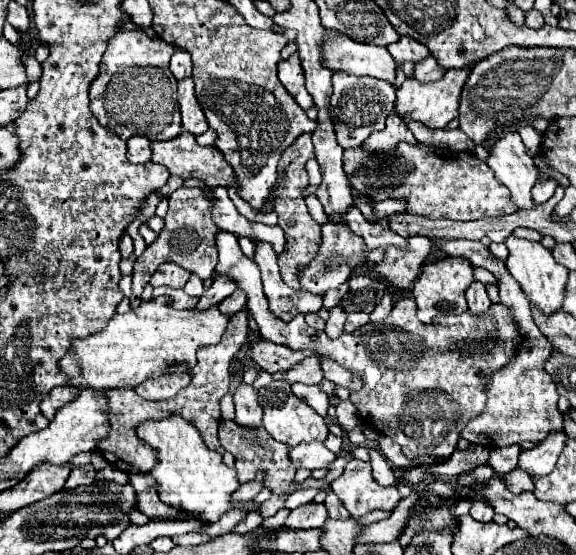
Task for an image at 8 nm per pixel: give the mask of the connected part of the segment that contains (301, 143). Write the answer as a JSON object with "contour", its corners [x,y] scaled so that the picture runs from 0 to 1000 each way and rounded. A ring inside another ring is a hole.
{"contour":[[[523,241],[488,281],[484,292],[484,314],[491,317],[484,339],[481,339],[481,360],[477,360],[477,382],[484,386],[484,407],[495,414],[495,429],[498,429],[498,447],[495,454],[484,461],[484,483],[488,483],[488,501],[495,505],[498,515],[505,515],[509,523],[519,523],[519,501],[516,501],[516,486],[523,479],[533,479],[554,447],[554,432],[557,432],[557,407],[540,393],[540,386],[533,382],[530,360],[526,360],[526,342],[536,335],[536,317],[530,306],[530,292],[543,285],[543,256],[540,256],[540,241]]]}

